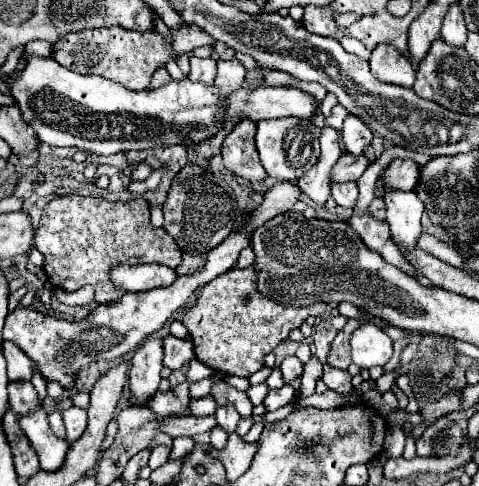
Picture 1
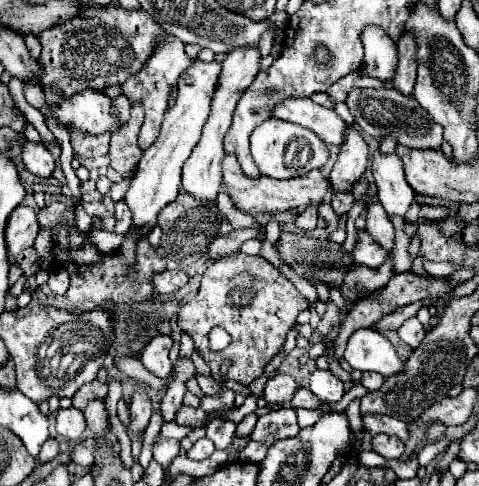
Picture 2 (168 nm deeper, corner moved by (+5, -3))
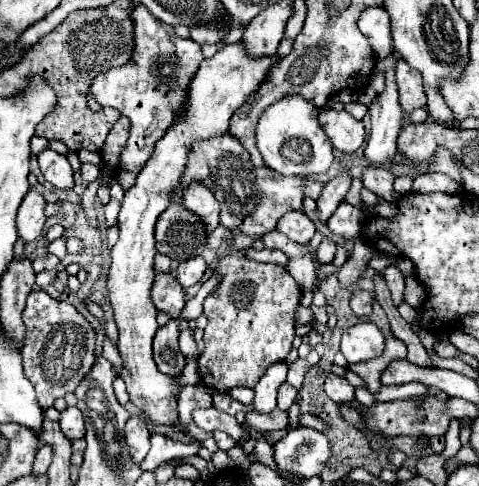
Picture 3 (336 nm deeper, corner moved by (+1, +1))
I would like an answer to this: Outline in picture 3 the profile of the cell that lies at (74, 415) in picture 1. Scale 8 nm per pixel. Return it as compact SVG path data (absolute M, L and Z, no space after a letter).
M66 407L60 413L60 427L62 427L62 433L68 439L80 439L80 437L84 437L86 425L84 425L82 411L78 407Z

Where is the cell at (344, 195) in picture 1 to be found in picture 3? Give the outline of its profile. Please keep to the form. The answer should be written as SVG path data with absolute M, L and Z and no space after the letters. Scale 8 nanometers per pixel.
M342 201L340 207L328 219L328 229L340 237L358 237L362 231L362 209Z

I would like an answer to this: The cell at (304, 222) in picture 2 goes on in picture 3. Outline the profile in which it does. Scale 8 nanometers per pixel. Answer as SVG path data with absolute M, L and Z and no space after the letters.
M298 211L298 213L286 213L286 215L278 221L276 229L278 229L280 233L284 233L286 237L290 237L292 241L296 241L296 243L306 243L306 241L310 241L310 239L314 237L314 233L316 233L314 221L312 221L306 213L302 213L302 211Z

